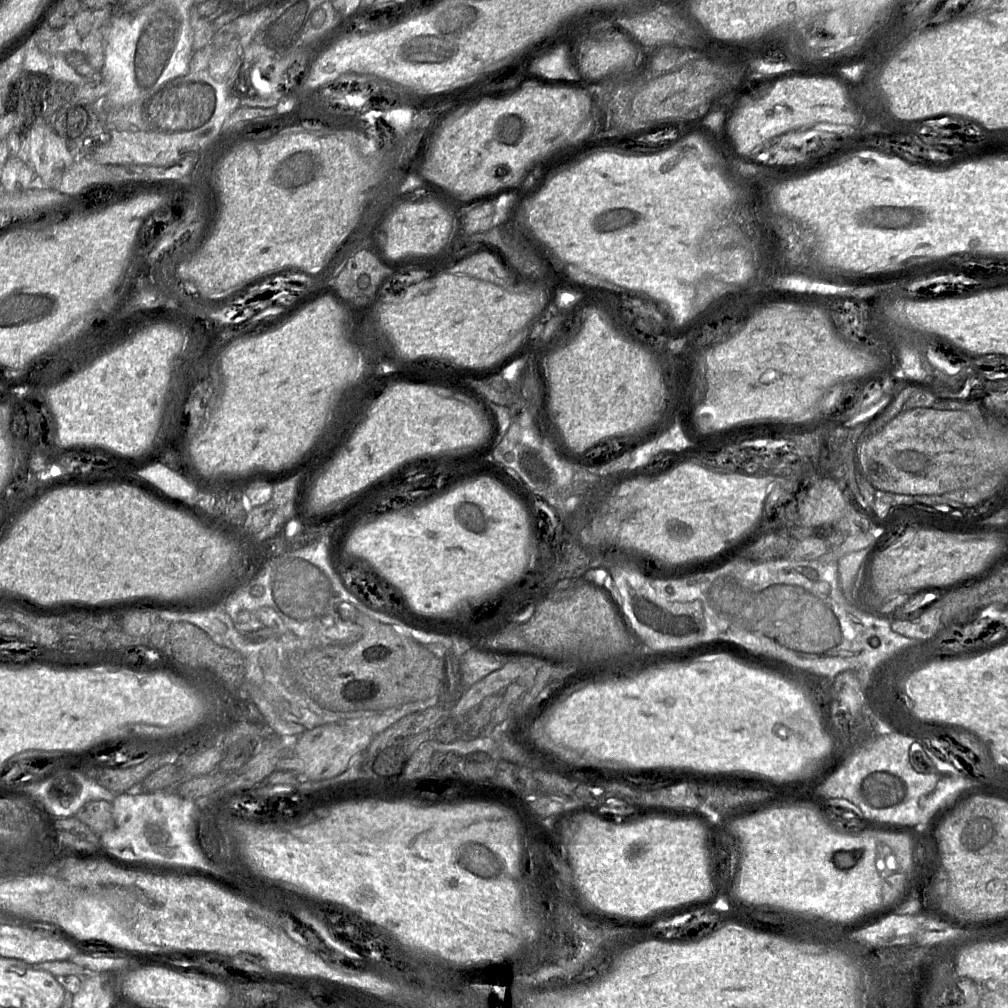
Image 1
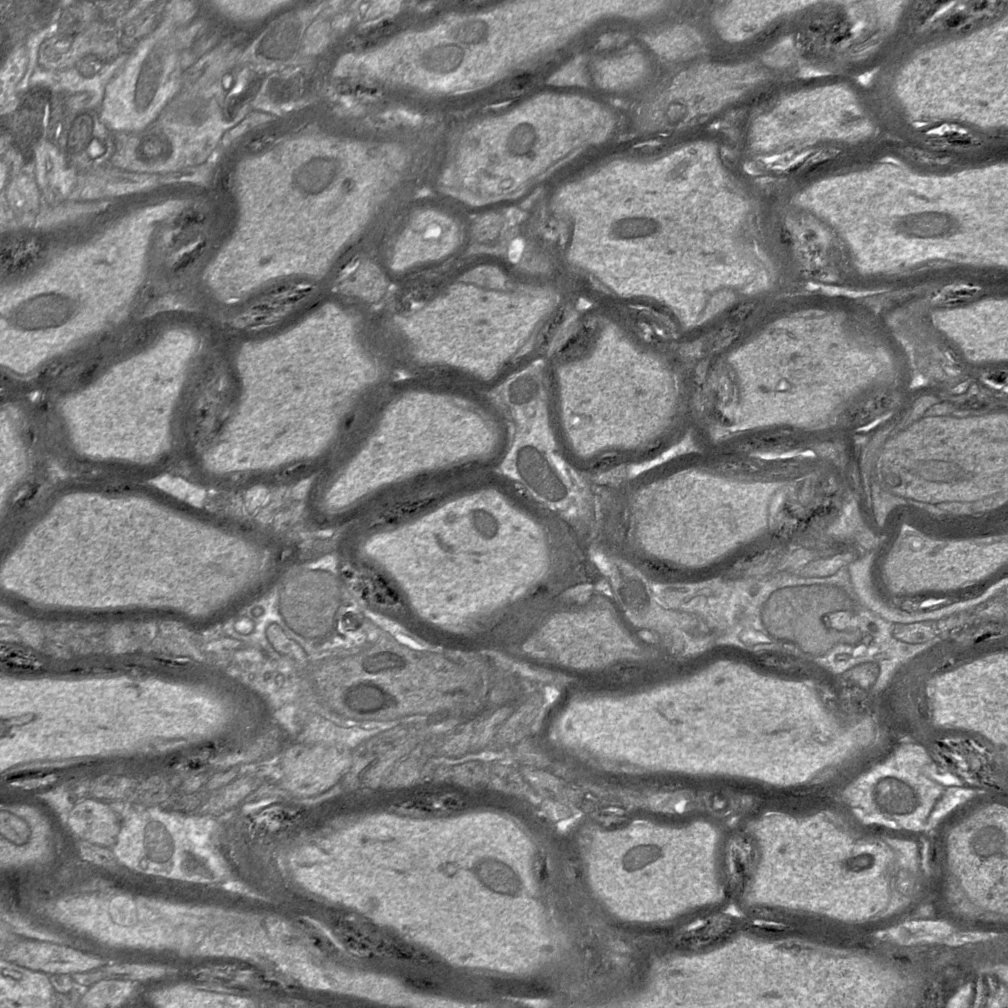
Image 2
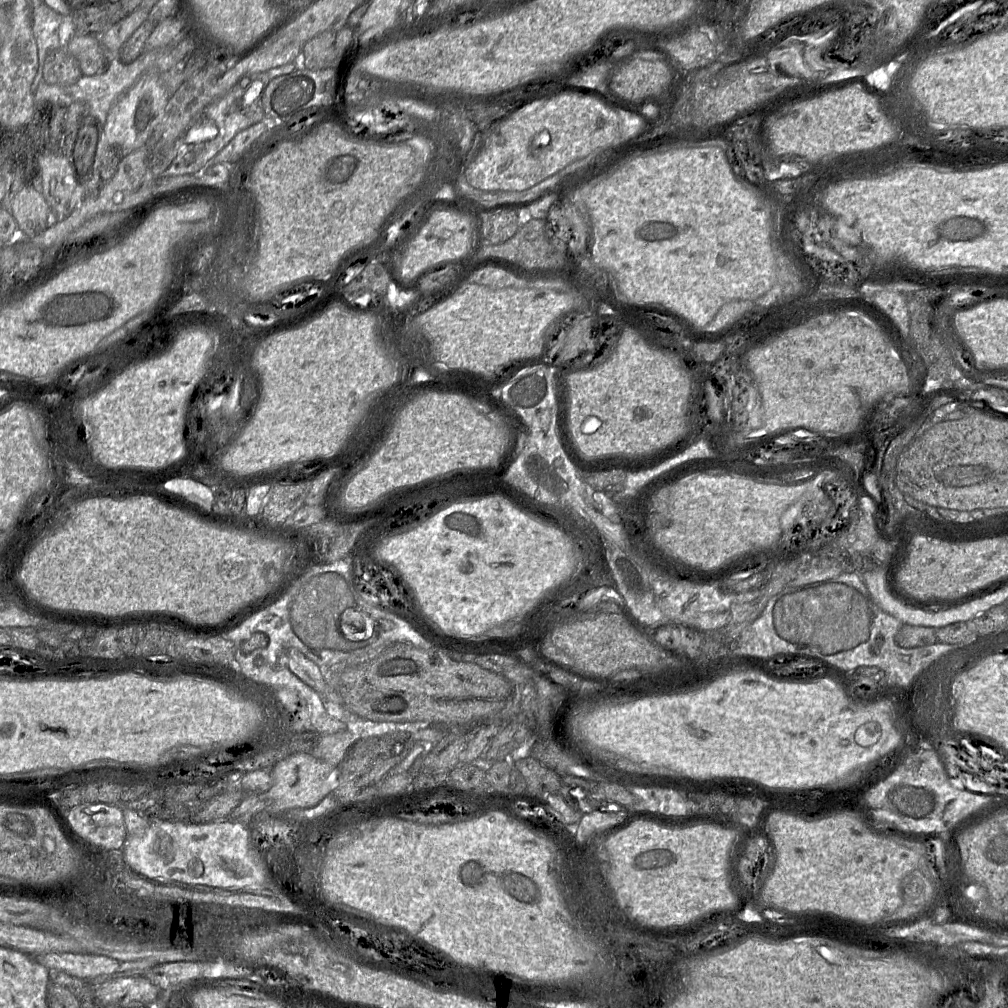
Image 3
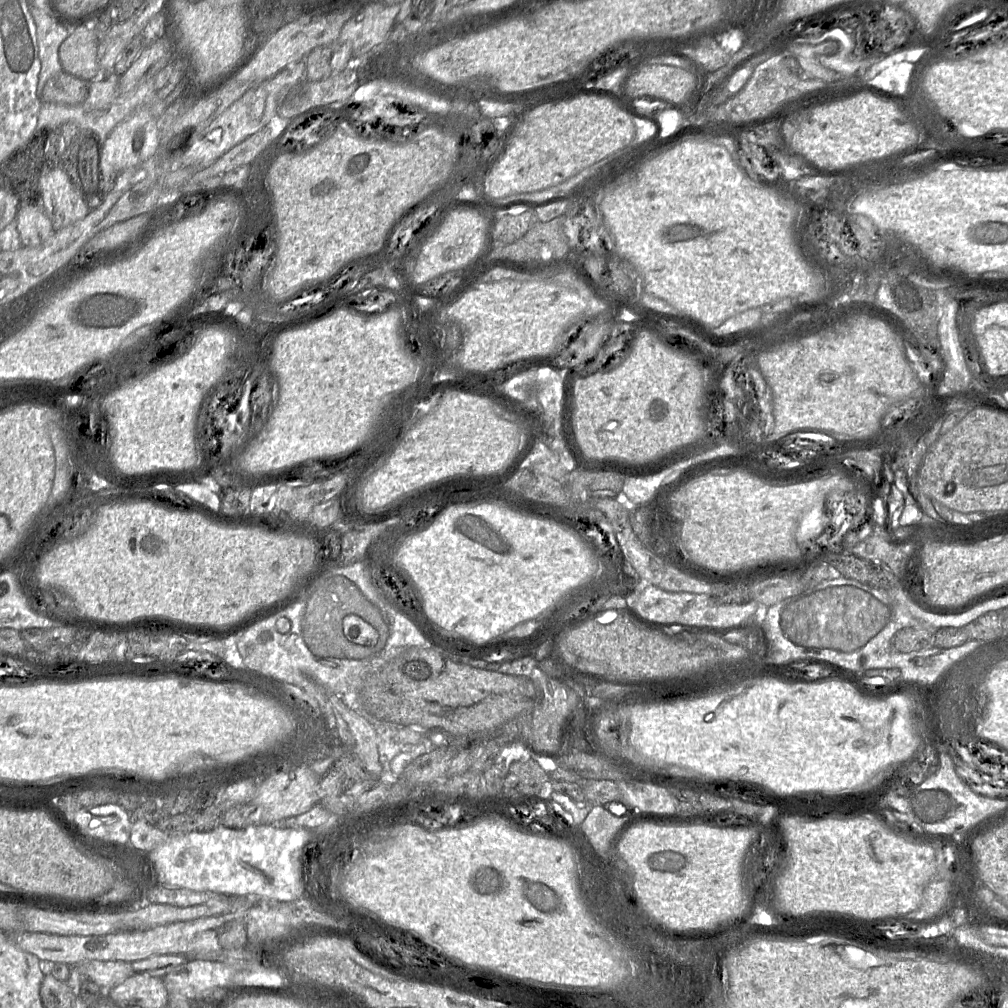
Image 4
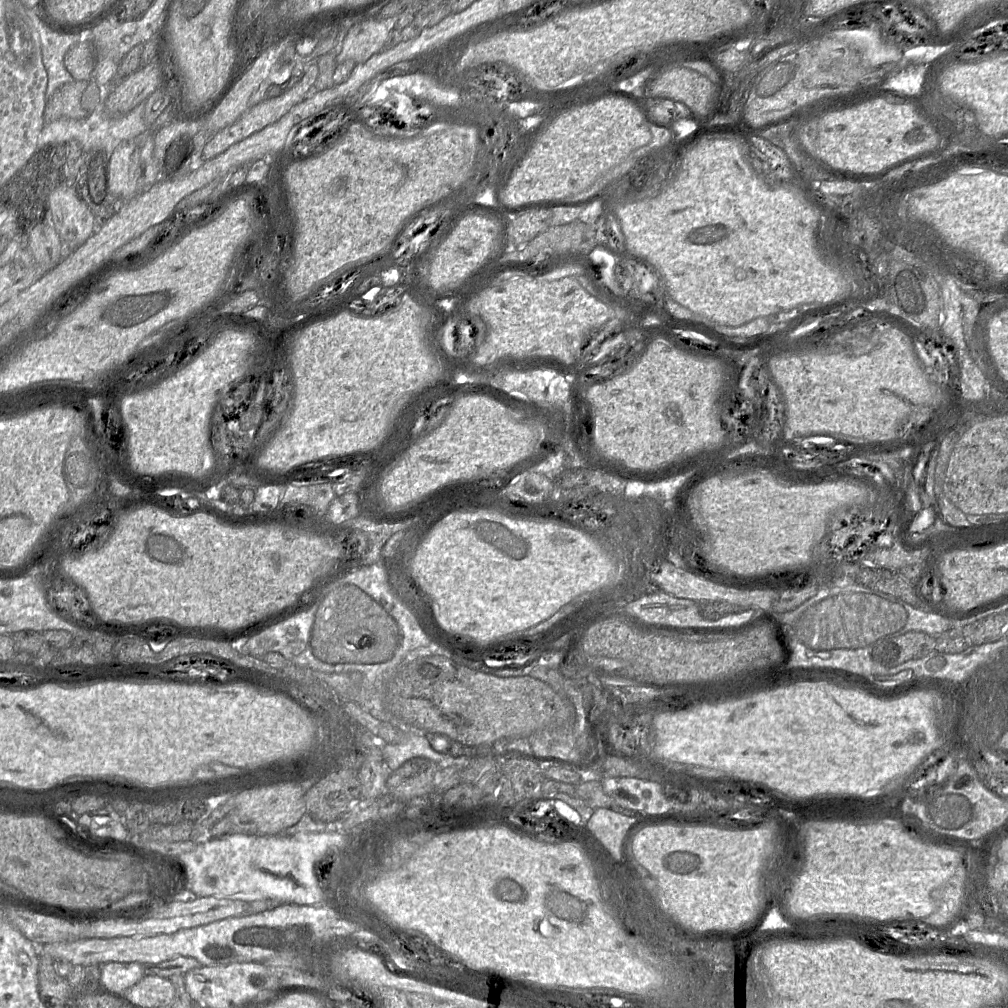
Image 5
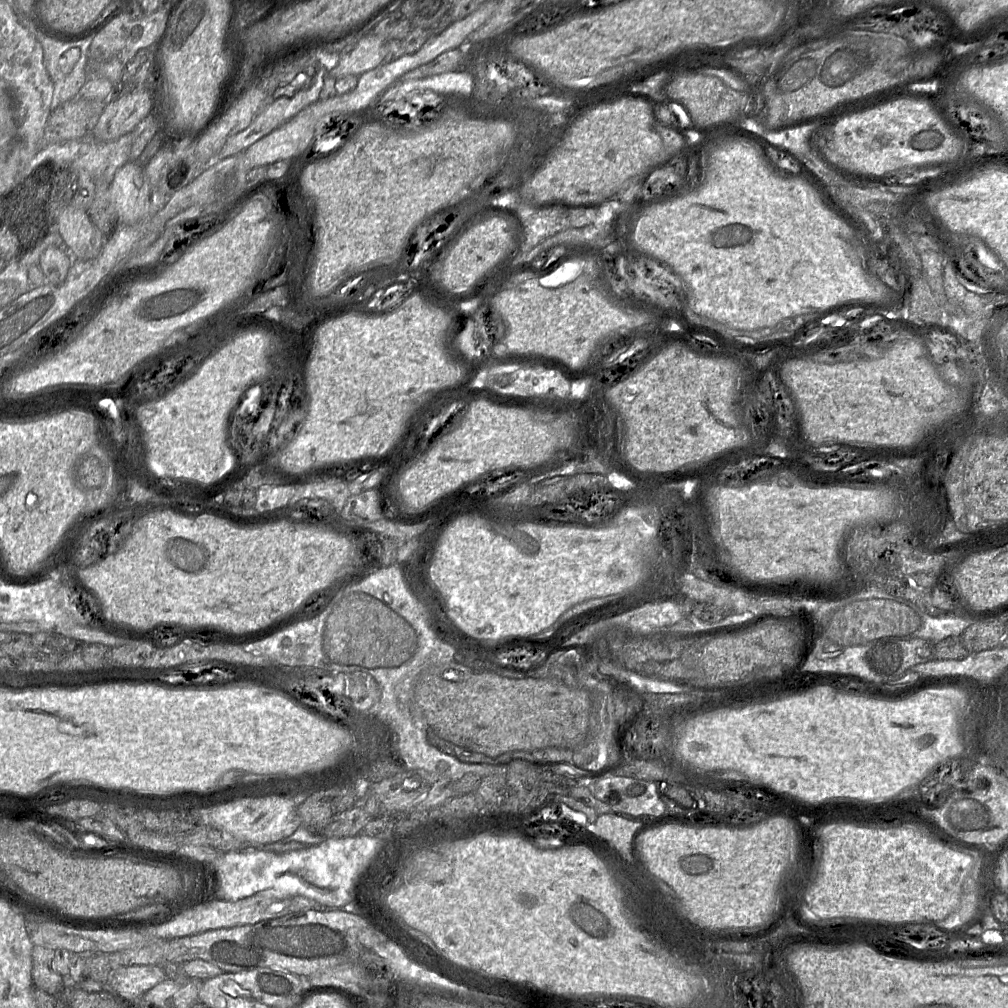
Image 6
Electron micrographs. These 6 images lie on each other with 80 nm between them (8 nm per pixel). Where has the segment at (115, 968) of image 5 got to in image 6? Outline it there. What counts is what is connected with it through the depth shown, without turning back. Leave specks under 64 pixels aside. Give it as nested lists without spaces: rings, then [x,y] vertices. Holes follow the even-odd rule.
[[[122,966],[110,972],[110,990],[133,1002],[141,1002],[145,992],[166,979],[160,966]]]

